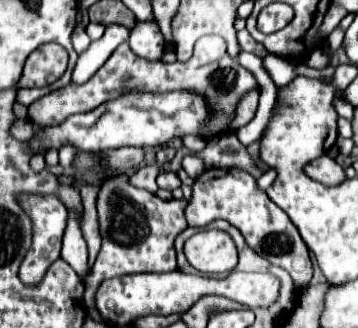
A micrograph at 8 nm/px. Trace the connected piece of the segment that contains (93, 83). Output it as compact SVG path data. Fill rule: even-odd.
M204 36L196 42L194 54L188 62L150 62L140 56L136 56L130 46L124 42L122 46L116 48L116 52L108 58L108 62L82 86L68 84L60 90L50 92L48 96L36 100L28 108L28 116L32 122L52 126L64 122L68 116L78 114L78 112L90 112L96 106L116 100L120 94L126 92L152 92L152 94L164 94L164 92L174 92L174 90L186 90L192 94L198 94L206 100L208 106L208 120L206 120L206 130L210 136L220 136L232 128L232 122L236 118L236 108L240 100L252 92L260 90L258 80L254 74L238 64L236 58L230 58L226 54L226 42L220 36ZM216 116L234 116L234 118L216 118Z

